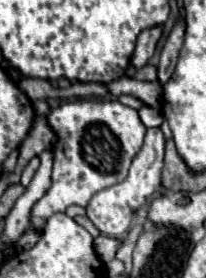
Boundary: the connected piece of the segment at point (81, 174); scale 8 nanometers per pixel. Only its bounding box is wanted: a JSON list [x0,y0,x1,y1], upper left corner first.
[17,99,147,249]

